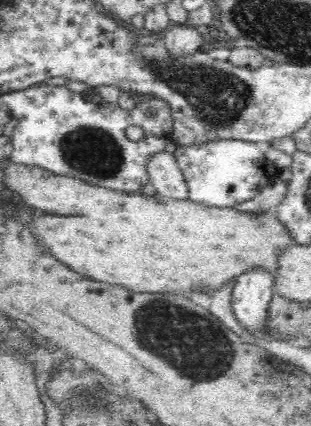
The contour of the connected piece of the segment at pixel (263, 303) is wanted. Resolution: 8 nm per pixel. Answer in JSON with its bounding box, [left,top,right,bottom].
[231,266,275,336]

